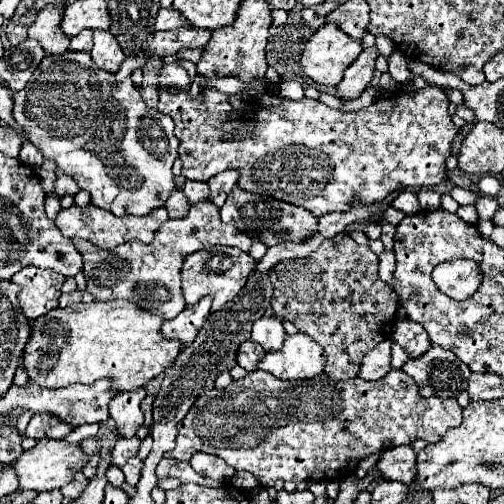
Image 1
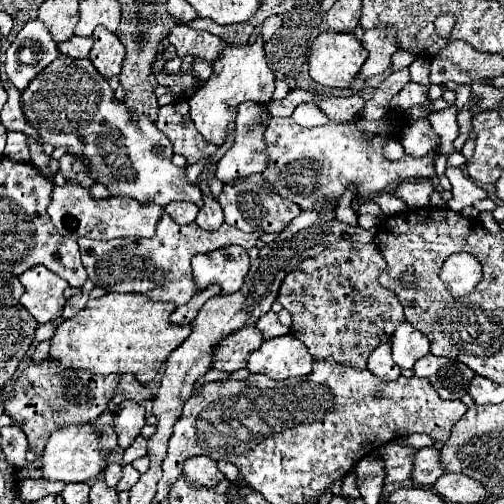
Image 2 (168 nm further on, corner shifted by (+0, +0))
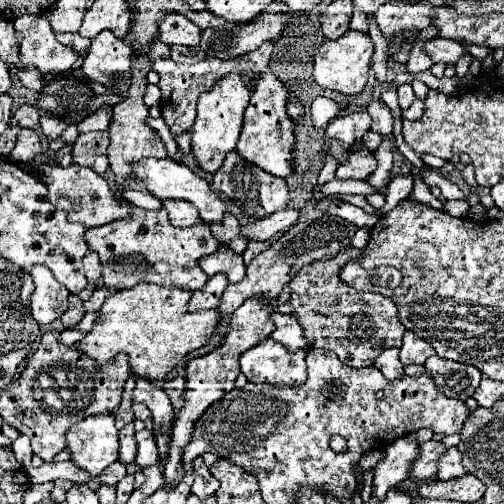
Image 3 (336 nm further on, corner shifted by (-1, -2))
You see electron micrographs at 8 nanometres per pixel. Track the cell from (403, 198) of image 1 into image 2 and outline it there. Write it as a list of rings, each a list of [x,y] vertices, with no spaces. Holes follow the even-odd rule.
[[[380,193],[380,195],[374,197],[374,201],[378,203],[378,207],[382,209],[384,215],[396,215],[396,213],[408,209],[408,205],[402,199],[398,199],[396,195],[392,195],[392,193]]]

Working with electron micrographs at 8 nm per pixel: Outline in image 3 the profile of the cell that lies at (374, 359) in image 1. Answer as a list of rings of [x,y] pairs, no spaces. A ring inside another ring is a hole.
[[[385,349],[377,359],[375,359],[375,367],[389,379],[395,381],[399,377],[403,377],[403,365],[399,361],[399,349]]]

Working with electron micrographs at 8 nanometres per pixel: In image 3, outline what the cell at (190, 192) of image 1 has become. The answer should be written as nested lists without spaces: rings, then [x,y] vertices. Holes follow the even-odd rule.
[[[225,213],[223,221],[219,221],[219,223],[211,223],[209,229],[211,229],[213,237],[215,237],[219,243],[229,245],[235,253],[241,255],[241,253],[245,251],[247,241],[241,237],[241,233],[239,233],[241,225],[239,225],[239,221],[237,221],[231,213]]]

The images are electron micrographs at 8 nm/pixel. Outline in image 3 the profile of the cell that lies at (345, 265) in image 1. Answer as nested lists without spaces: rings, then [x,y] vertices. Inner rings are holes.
[[[345,245],[333,259],[305,265],[305,269],[301,269],[301,273],[297,273],[289,283],[289,305],[293,307],[291,315],[303,325],[309,349],[333,351],[351,367],[371,367],[383,349],[401,345],[405,327],[399,321],[397,305],[389,297],[371,291],[357,291],[339,277],[345,263],[359,257],[363,257],[363,249]]]

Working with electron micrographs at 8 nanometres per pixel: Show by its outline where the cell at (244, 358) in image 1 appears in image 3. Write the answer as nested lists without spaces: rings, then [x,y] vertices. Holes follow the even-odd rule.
[[[245,301],[231,317],[227,323],[227,333],[223,335],[223,341],[219,347],[215,347],[211,353],[203,357],[195,357],[187,365],[187,387],[185,387],[185,407],[177,413],[175,425],[171,431],[171,445],[169,445],[169,459],[165,463],[165,483],[175,485],[181,479],[183,465],[181,465],[181,449],[187,445],[191,431],[193,431],[193,421],[201,417],[201,413],[217,399],[221,399],[227,391],[233,389],[235,377],[239,375],[239,357],[245,353],[249,347],[257,345],[257,341],[267,339],[273,333],[273,321],[269,321],[269,313],[273,311],[273,305],[259,305],[259,301]]]

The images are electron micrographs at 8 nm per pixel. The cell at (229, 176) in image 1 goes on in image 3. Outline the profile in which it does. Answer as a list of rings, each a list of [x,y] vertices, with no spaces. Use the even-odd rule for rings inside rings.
[[[271,71],[261,73],[255,83],[255,93],[251,97],[251,103],[245,109],[241,137],[235,147],[235,153],[239,157],[243,157],[245,161],[257,165],[259,169],[275,177],[287,177],[291,173],[291,163],[293,163],[291,151],[295,145],[295,125],[297,123],[289,119],[285,111],[285,103],[287,103],[287,89],[283,87],[283,83]]]

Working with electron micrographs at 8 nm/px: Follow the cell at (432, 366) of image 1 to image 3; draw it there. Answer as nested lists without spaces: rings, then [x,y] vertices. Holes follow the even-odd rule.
[[[437,355],[429,357],[425,361],[425,367],[433,375],[437,389],[451,399],[461,399],[461,401],[469,399],[481,381],[479,369],[457,361],[441,359]]]

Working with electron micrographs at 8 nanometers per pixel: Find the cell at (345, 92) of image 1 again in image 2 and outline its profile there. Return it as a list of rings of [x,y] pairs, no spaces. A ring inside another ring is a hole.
[[[374,27],[372,31],[366,31],[362,37],[362,45],[366,51],[370,51],[360,71],[360,75],[366,79],[384,73],[392,63],[392,55],[398,51],[396,35],[392,35],[388,27]]]

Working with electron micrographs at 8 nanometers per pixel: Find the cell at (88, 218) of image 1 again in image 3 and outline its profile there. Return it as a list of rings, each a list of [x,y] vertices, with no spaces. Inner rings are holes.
[[[43,165],[41,179],[49,187],[49,201],[55,207],[63,207],[71,223],[81,223],[87,229],[125,219],[131,211],[131,203],[125,199],[117,199],[111,187],[107,185],[107,181],[103,177],[97,177],[97,173],[93,173],[91,169],[81,169],[79,165],[69,165],[69,167]]]

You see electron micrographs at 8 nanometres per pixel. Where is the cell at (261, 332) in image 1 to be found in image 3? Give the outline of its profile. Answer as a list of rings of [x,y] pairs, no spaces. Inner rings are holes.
[[[273,311],[271,319],[275,323],[275,331],[271,333],[271,337],[277,343],[281,343],[283,347],[287,347],[291,353],[297,351],[297,349],[305,349],[303,327],[299,325],[299,321],[293,315],[281,315],[281,313]]]

